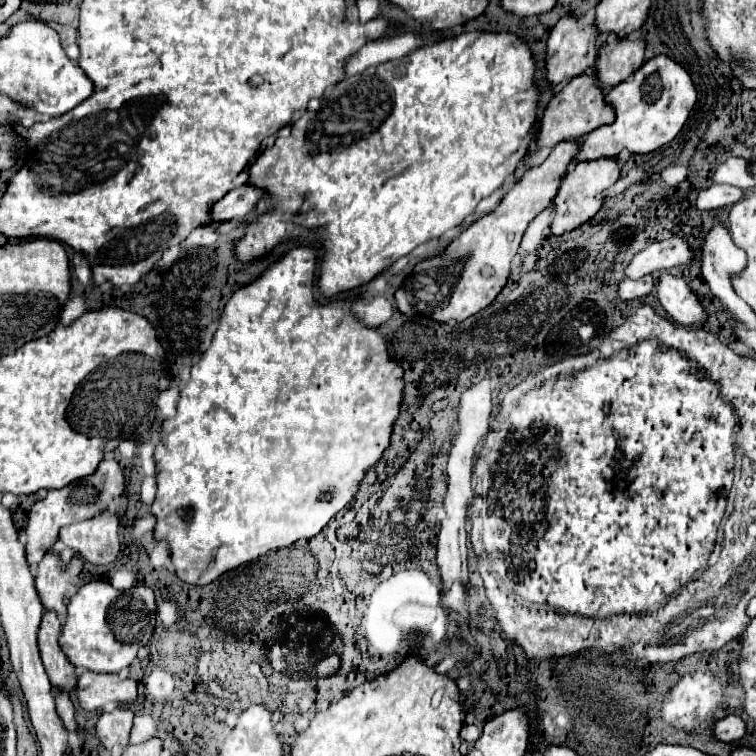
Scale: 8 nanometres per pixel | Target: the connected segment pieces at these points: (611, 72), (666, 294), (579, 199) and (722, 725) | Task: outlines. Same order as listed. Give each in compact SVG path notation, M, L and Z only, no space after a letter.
M605 33L599 37L599 55L595 63L595 73L599 83L617 85L631 77L645 63L647 43L643 39L615 37L615 33Z
M667 273L661 275L657 285L657 297L663 309L683 327L691 327L707 321L705 307L701 305L699 297L687 287L685 279Z
M601 157L595 161L581 161L577 163L567 177L563 177L563 183L559 187L559 193L555 197L555 209L557 215L551 223L551 231L553 235L561 235L565 231L571 231L583 223L587 223L589 219L595 217L595 213L601 209L603 199L599 199L599 195L603 191L607 191L611 185L615 185L615 181L621 177L621 167L617 163L617 157Z
M729 715L729 717L723 717L715 723L715 735L717 739L725 741L725 743L733 743L733 741L739 741L743 735L745 735L745 721L737 715Z

